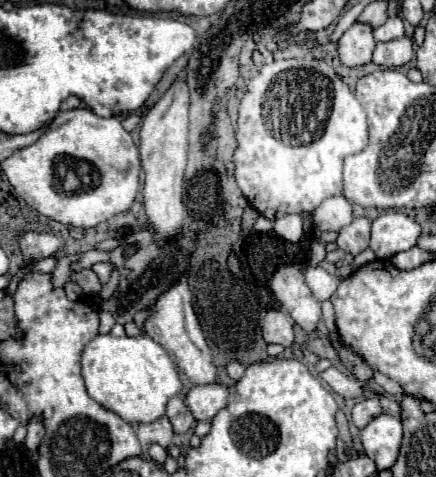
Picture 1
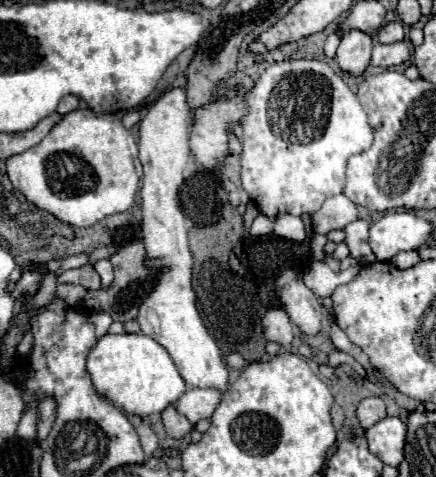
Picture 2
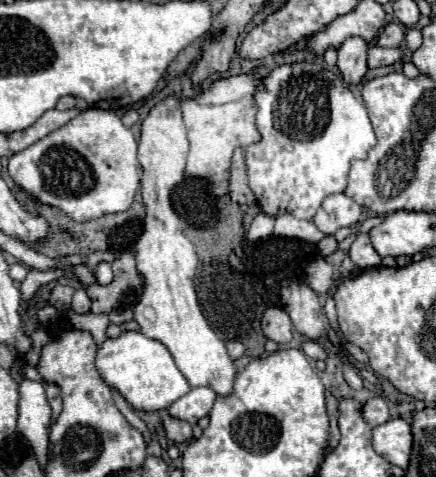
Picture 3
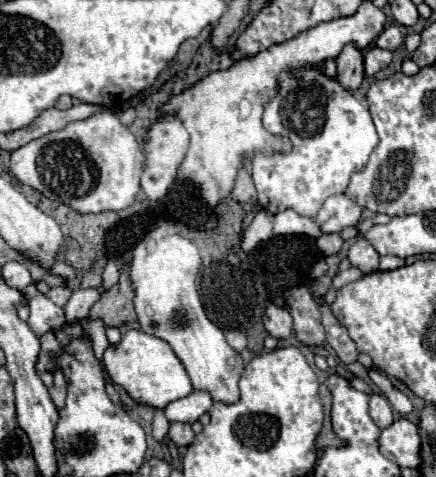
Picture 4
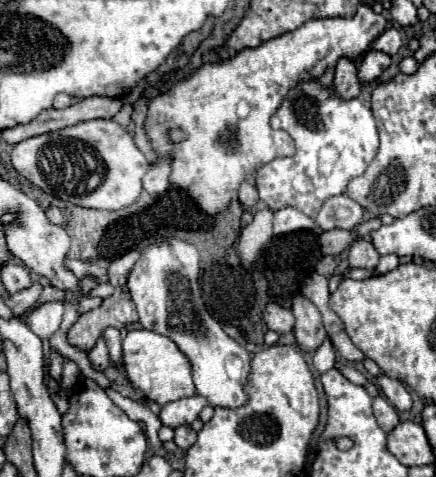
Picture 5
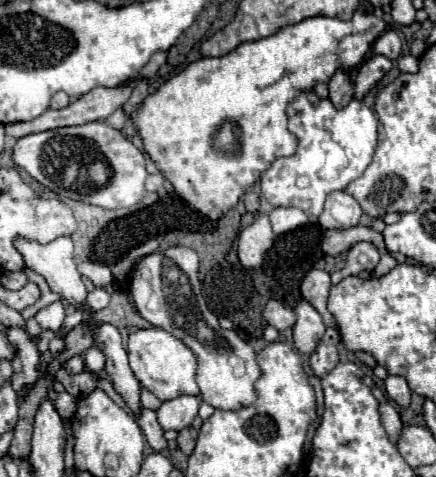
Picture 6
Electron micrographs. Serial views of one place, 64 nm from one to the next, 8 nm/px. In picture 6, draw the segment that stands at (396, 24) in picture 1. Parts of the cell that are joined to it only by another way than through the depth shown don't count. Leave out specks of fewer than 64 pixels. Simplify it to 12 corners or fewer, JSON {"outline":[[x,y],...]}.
{"outline":[[386,30],[372,46],[374,54],[396,60],[402,42]]}

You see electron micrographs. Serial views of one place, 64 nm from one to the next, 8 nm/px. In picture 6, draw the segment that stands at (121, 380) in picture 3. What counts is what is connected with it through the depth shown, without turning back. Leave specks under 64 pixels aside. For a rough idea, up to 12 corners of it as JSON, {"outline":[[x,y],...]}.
{"outline":[[160,328],[128,336],[128,362],[160,402],[196,396],[196,356]]}

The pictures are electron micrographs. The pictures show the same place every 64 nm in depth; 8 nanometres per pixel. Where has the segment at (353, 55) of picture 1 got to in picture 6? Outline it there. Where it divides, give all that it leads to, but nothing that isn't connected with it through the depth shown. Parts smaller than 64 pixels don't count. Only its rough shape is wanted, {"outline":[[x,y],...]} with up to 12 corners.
{"outline":[[336,70],[328,88],[336,108],[344,108],[356,94],[350,74]]}

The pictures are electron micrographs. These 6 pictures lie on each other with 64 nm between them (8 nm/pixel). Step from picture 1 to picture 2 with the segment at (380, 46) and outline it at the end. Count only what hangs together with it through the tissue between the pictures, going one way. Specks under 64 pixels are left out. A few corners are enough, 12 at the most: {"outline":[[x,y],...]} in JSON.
{"outline":[[376,44],[372,66],[398,66],[410,60],[410,44]]}

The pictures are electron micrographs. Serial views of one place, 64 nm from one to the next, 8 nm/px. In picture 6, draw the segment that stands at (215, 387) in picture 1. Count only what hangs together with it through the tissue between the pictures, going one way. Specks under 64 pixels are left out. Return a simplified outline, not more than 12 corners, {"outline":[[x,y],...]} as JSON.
{"outline":[[178,396],[156,410],[164,430],[188,428],[202,398]]}

